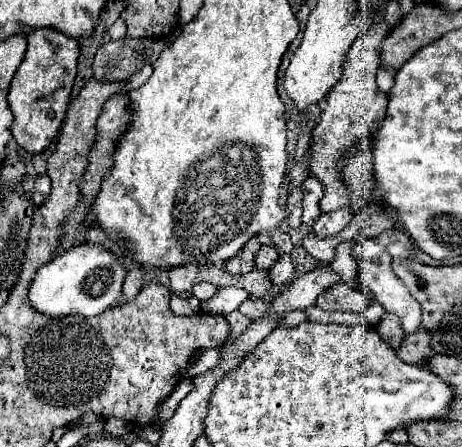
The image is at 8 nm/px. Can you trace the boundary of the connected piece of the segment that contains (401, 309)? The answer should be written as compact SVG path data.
M361 239L359 243L355 243L355 249L351 253L359 263L361 285L365 285L365 289L369 289L369 293L375 295L375 299L383 305L383 309L387 313L395 313L401 319L405 333L419 331L419 327L421 327L421 303L415 301L415 297L409 293L409 289L393 273L391 255L381 245L377 245L373 239Z

